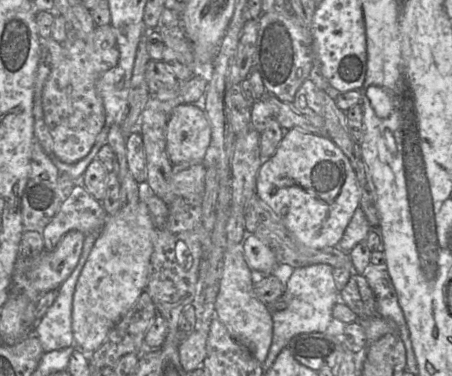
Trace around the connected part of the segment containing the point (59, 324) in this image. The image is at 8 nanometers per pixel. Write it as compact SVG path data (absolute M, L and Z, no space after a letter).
M101 230L85 235L79 261L70 276L60 285L56 299L34 327L44 352L75 345L72 331L72 303L76 283Z

